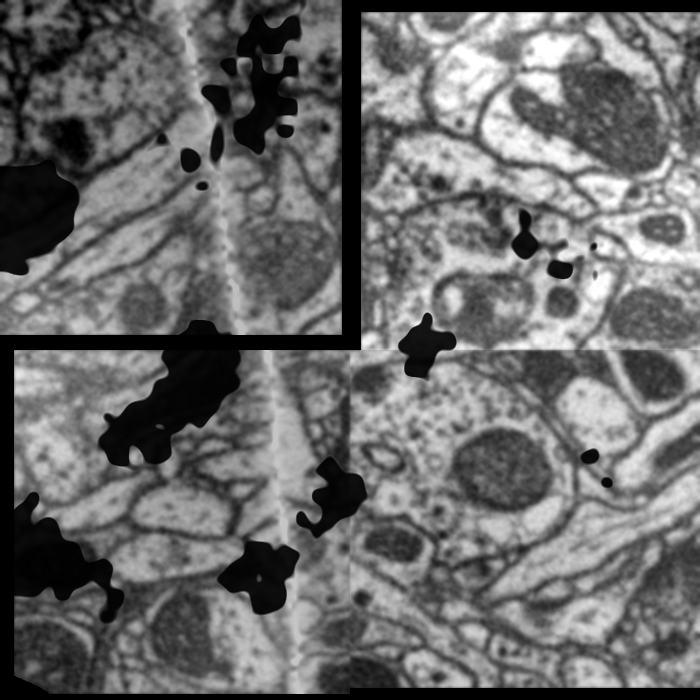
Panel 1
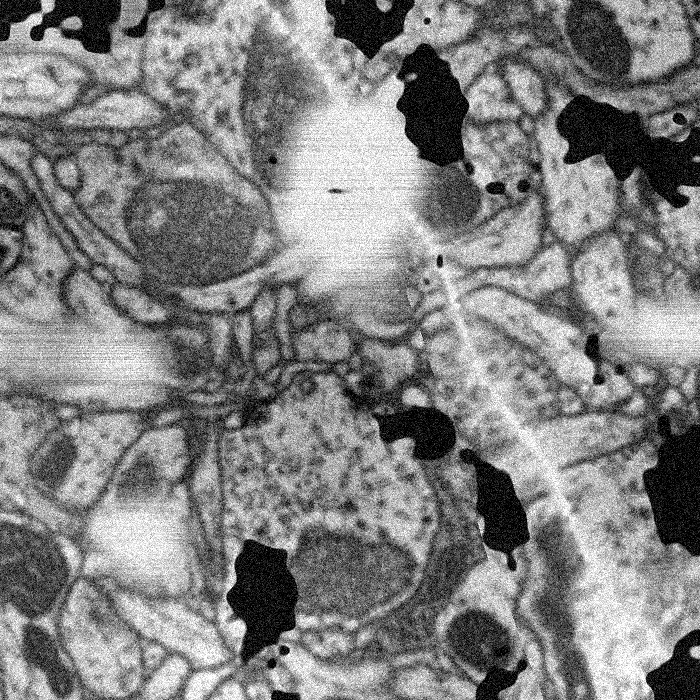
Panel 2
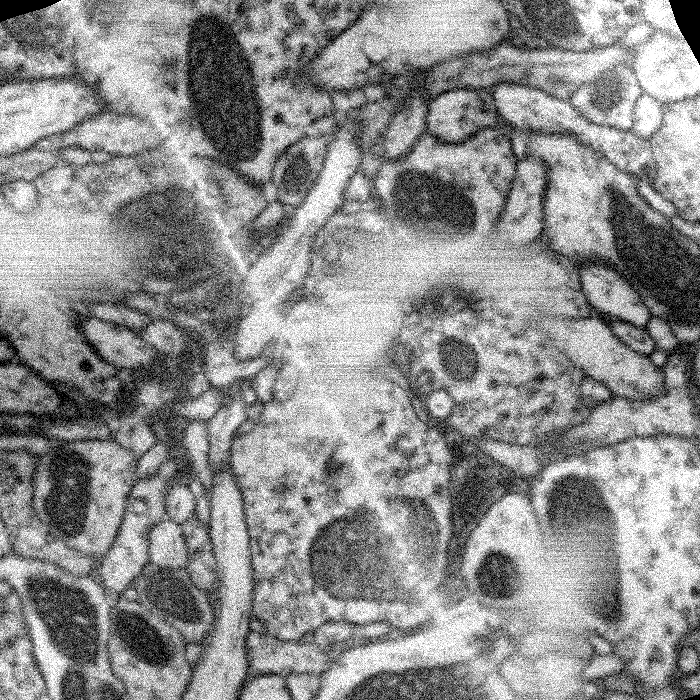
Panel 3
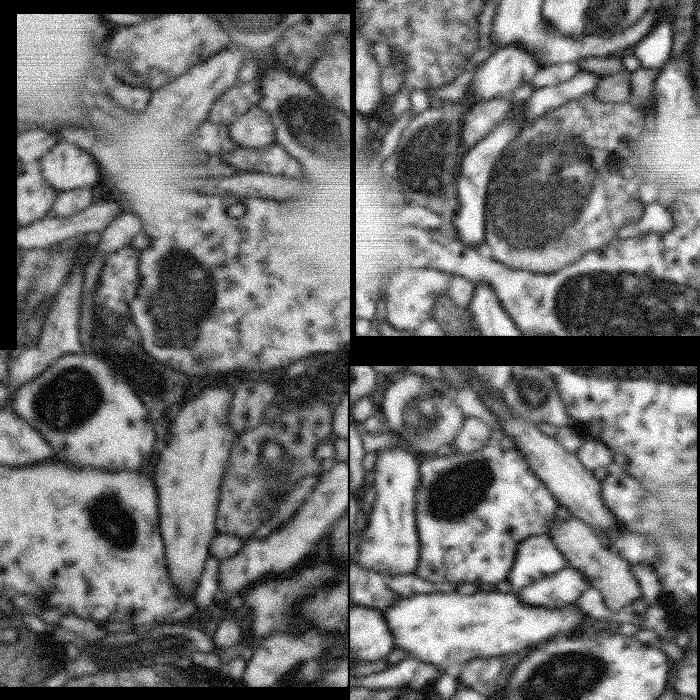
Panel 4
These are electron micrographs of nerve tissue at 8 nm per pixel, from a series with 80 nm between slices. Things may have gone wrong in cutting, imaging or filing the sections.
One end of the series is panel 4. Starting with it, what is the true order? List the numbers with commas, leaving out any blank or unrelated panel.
4, 2, 3, 1

